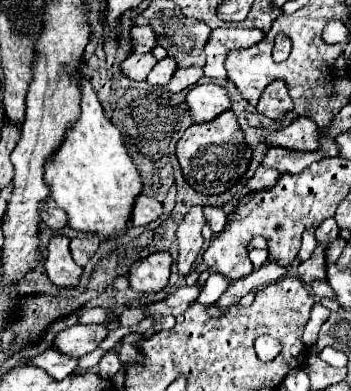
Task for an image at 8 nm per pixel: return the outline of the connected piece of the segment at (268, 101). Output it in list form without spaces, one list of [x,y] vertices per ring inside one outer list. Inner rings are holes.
[[[272,82],[262,92],[262,98],[258,100],[256,110],[268,118],[282,118],[284,112],[292,110],[292,98],[286,90],[284,82]]]

